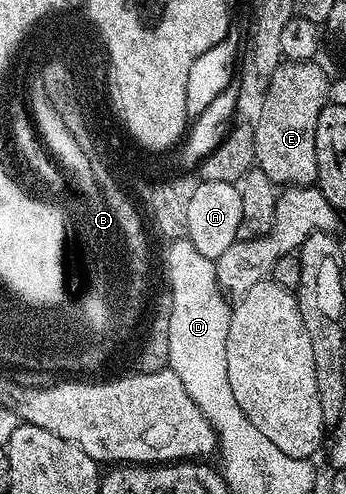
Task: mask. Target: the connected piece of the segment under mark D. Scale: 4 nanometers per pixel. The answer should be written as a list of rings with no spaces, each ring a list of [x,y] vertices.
[[[187,237],[169,242],[166,257],[168,283],[172,305],[168,317],[168,339],[166,335],[165,354],[168,353],[167,366],[178,375],[190,399],[197,403],[198,409],[206,415],[217,435],[218,455],[222,459],[225,455],[236,457],[252,457],[252,445],[258,449],[270,444],[270,439],[262,435],[258,427],[250,419],[246,419],[238,403],[235,402],[234,391],[230,388],[230,375],[227,374],[226,340],[230,331],[232,318],[231,306],[227,298],[221,293],[217,283],[217,271],[213,258],[199,254],[191,240]]]

